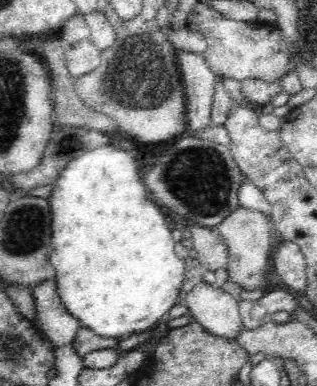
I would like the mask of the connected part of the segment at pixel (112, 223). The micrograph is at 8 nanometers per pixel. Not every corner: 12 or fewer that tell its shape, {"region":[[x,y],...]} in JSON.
{"region":[[121,147],[49,197],[57,293],[103,339],[153,329],[185,261]]}

